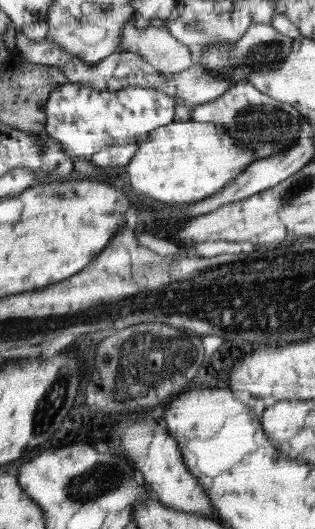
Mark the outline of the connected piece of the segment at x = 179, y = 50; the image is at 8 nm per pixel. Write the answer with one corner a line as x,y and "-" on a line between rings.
135,18
125,21
119,49
142,56
155,70
170,78
192,64
191,49
172,38
167,28
148,25
140,30
135,27

